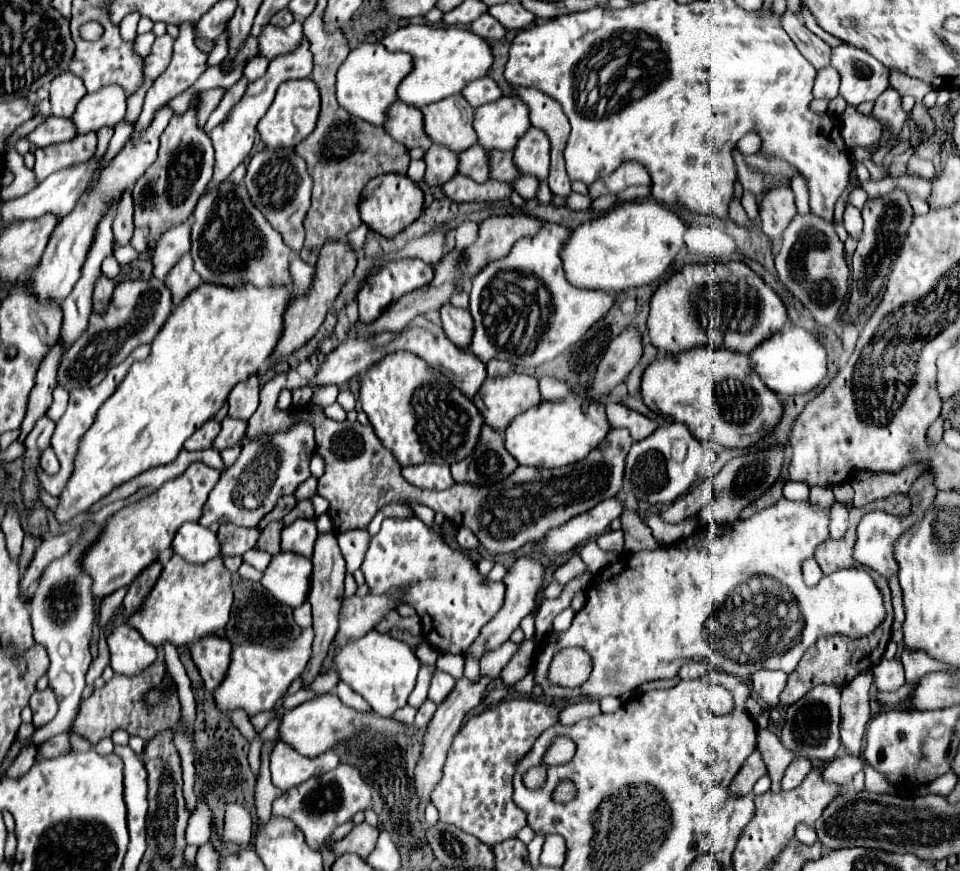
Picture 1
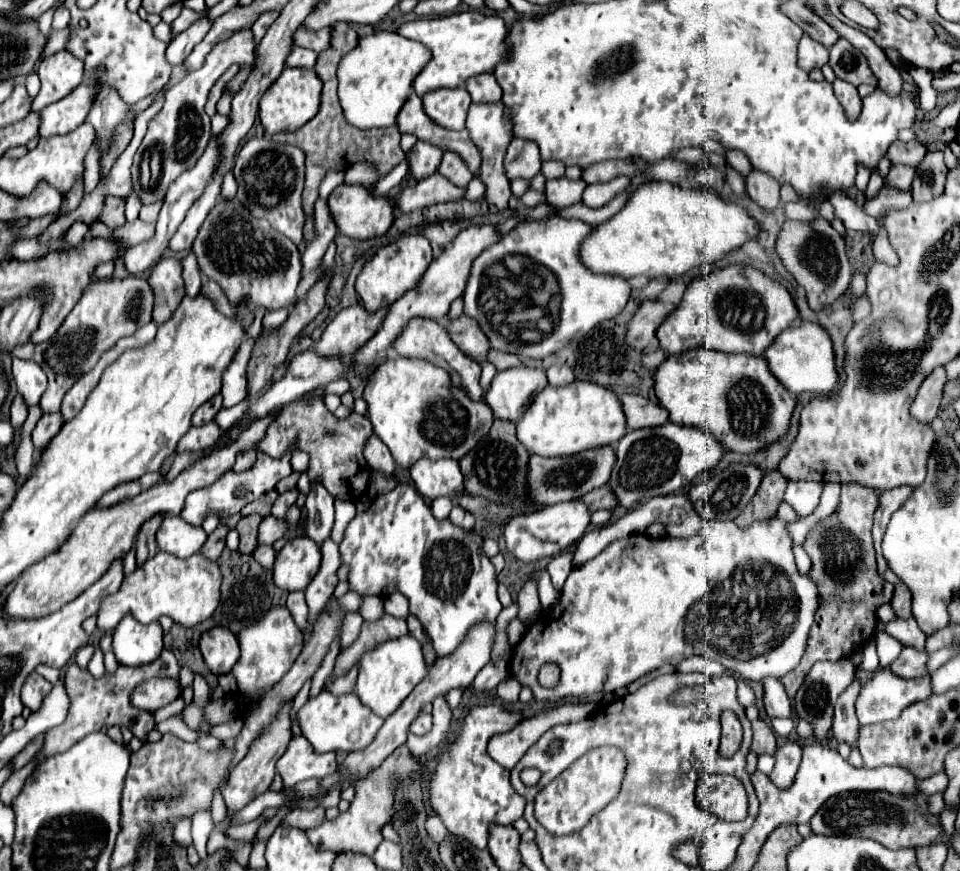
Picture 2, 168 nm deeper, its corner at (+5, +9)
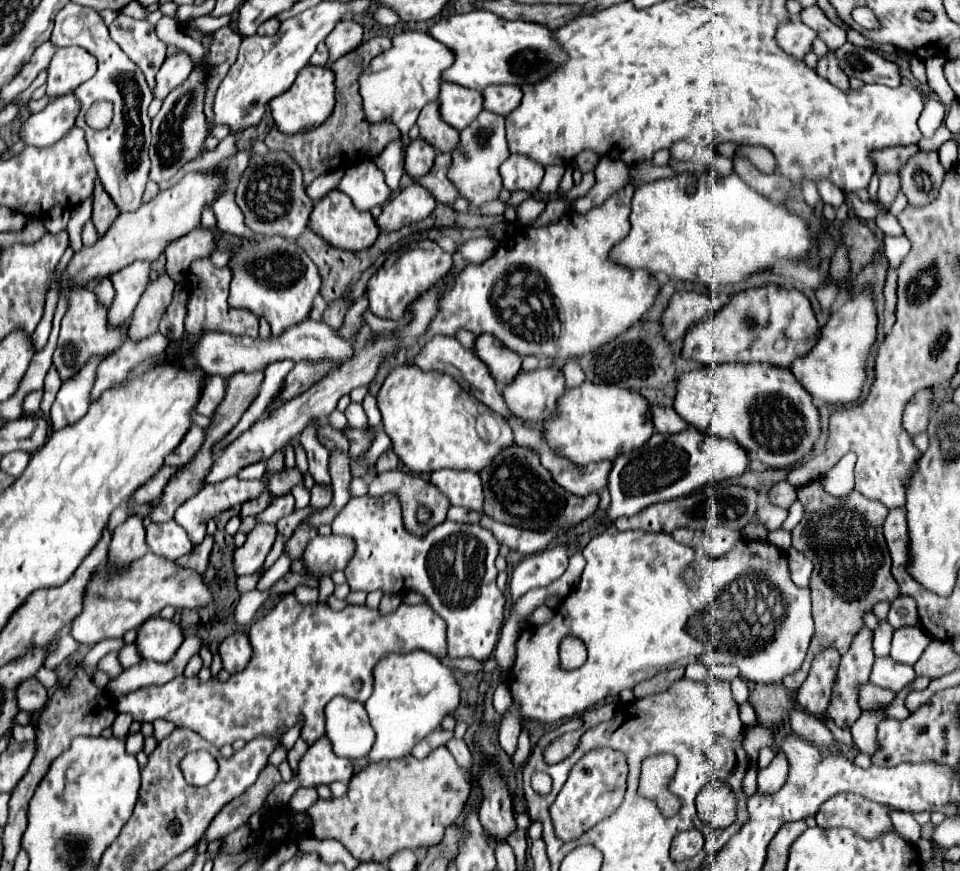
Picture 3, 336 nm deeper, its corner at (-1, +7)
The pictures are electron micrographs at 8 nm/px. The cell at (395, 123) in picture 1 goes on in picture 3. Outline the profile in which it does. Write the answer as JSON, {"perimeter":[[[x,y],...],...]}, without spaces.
{"perimeter":[[[431,102],[421,110],[417,126],[421,138],[427,140],[427,144],[431,144],[437,152],[455,152],[455,148],[459,146],[459,130],[441,120],[437,102]]]}

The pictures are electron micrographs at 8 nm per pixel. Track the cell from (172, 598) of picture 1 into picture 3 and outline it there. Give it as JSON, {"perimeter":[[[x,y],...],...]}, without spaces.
{"perimeter":[[[147,552],[143,558],[135,560],[123,576],[109,576],[101,568],[97,570],[95,580],[87,586],[83,612],[71,624],[71,634],[77,642],[93,646],[99,640],[121,638],[127,630],[139,628],[145,620],[157,616],[165,606],[199,610],[203,604],[211,604],[211,600],[211,588],[207,588],[203,574],[191,572],[191,568],[181,568],[175,562],[163,560],[163,556]]]}

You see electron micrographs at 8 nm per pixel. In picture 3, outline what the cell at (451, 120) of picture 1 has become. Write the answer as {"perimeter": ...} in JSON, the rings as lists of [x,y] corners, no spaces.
{"perimeter":[[[441,82],[437,100],[439,100],[439,114],[447,124],[451,124],[457,130],[469,126],[483,108],[481,92],[449,82]]]}

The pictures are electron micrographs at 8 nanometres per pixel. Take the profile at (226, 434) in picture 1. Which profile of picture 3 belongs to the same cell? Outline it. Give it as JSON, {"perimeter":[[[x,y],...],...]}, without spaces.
{"perimeter":[[[197,424],[187,432],[187,436],[183,438],[181,446],[171,454],[167,456],[165,464],[169,466],[181,466],[181,464],[187,464],[195,458],[195,454],[199,452],[199,448],[203,446],[203,436],[205,436],[205,430],[199,428]]]}

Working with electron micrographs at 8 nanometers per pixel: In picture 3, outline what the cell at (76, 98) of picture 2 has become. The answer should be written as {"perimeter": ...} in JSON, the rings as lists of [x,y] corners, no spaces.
{"perimeter":[[[75,94],[61,96],[49,106],[37,114],[31,114],[31,118],[21,126],[21,138],[27,142],[27,146],[35,148],[47,148],[55,144],[57,140],[67,134],[77,120],[79,114],[79,100],[75,100]]]}

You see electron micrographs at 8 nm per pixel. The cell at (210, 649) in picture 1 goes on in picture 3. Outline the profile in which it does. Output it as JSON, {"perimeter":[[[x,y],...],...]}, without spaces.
{"perimeter":[[[235,632],[229,634],[221,644],[219,644],[219,656],[223,660],[223,668],[229,674],[241,672],[247,662],[251,660],[251,644],[245,632]]]}

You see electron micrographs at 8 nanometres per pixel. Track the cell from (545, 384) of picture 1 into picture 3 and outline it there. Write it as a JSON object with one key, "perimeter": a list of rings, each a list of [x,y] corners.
{"perimeter":[[[567,362],[563,368],[561,368],[561,372],[563,372],[563,376],[565,376],[565,384],[567,384],[567,388],[575,388],[575,386],[579,386],[583,380],[585,380],[585,374],[583,374],[583,370],[579,368],[579,364],[577,362]]]}

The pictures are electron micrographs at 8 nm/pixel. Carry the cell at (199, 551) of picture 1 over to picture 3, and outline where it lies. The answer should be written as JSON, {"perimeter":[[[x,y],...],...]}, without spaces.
{"perimeter":[[[169,520],[163,524],[149,524],[147,544],[151,552],[167,560],[177,560],[193,550],[191,540],[187,538],[187,532],[175,520]]]}

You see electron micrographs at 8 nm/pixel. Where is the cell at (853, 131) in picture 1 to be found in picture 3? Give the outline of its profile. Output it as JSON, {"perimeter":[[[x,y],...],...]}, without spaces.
{"perimeter":[[[829,52],[829,56],[821,58],[819,60],[819,66],[817,66],[817,74],[827,78],[831,84],[835,84],[837,88],[841,88],[843,92],[849,90],[849,78],[843,74],[843,70],[839,68],[837,64],[837,58],[833,52]]]}

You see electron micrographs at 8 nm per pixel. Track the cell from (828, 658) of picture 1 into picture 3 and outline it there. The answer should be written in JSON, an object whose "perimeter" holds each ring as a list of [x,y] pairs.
{"perimeter":[[[819,480],[799,488],[797,498],[805,506],[805,516],[791,534],[793,548],[803,552],[815,566],[809,586],[815,636],[801,670],[783,678],[783,686],[791,692],[805,682],[811,662],[819,652],[835,648],[845,654],[855,634],[863,628],[863,616],[871,612],[877,602],[893,602],[901,596],[899,584],[895,584],[895,578],[891,576],[891,556],[883,538],[883,520],[889,512],[883,504],[871,502],[859,492],[851,492],[843,498],[827,496],[821,490]]]}

